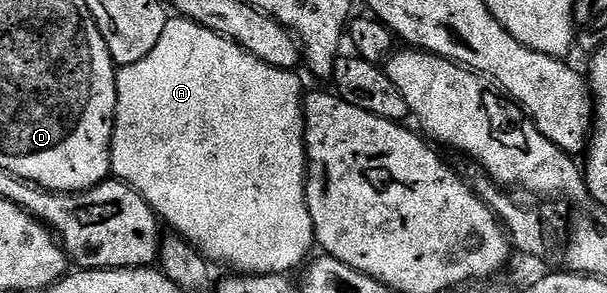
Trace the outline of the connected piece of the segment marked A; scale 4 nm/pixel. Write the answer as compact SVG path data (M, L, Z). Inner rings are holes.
M170 18L167 26L163 26L163 34L159 38L159 42L155 42L155 50L151 50L151 54L147 54L147 58L143 58L134 64L126 64L118 71L117 74L117 113L113 119L113 141L111 142L111 172L116 179L129 184L153 207L154 212L166 225L169 224L174 233L178 236L184 236L202 256L210 261L218 260L221 264L230 264L230 269L236 270L241 274L251 276L262 276L263 274L289 274L292 268L300 269L306 263L305 255L312 248L315 248L313 239L313 227L311 226L311 214L307 210L307 202L305 201L305 174L307 171L307 149L305 147L305 110L303 107L303 91L301 92L301 80L297 77L296 71L287 68L276 68L267 62L263 62L259 58L255 58L247 50L243 50L235 42L231 42L227 38L223 38L219 34L215 34L211 30L207 30L203 26L199 26L193 20L184 18Z

